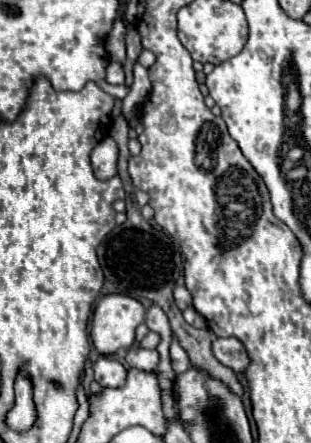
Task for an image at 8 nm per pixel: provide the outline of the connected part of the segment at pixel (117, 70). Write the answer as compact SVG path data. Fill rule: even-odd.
M110 61L106 67L106 80L110 84L124 84L125 74L121 64Z

